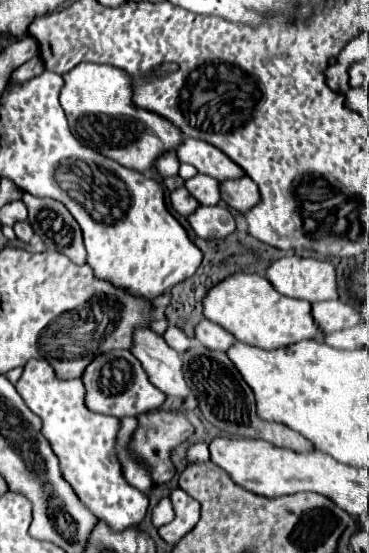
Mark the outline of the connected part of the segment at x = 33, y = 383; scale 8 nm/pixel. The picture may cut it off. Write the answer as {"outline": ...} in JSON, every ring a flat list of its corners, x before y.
{"outline":[[30,360,22,378,16,382,26,406,42,418,42,434,50,442,60,462,62,478,74,488,82,504,104,520,110,530,124,532,138,526,148,512,148,496,130,486,116,456,116,436,120,418,98,414,86,406,86,388,80,380,60,380,46,360]]}

